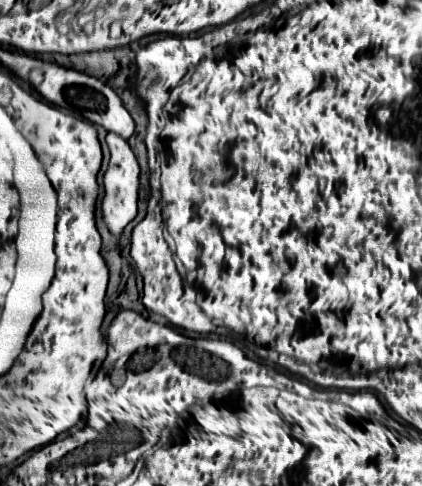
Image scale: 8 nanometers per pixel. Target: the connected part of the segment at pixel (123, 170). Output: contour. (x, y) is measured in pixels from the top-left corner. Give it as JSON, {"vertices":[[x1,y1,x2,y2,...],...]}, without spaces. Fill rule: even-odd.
{"vertices":[[110,132,110,134,106,136,106,142,108,142,108,146,110,146,112,158,110,158,110,166,108,166,106,174,104,174,106,196,104,196,104,202,102,202,102,214,104,214,104,222,106,222,106,226,110,228,110,232,112,232,114,236,120,236,122,230,124,230,124,226,126,226,128,222,132,222,132,220,136,218,136,212,138,212,140,166,138,166,138,160,136,160,136,156,134,156,130,144,128,144,122,136]]}

